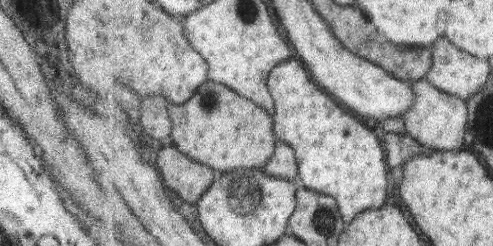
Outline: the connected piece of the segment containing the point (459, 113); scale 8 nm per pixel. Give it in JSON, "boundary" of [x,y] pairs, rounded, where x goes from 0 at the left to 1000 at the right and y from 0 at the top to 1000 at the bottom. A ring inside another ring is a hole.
{"boundary":[[[870,321],[832,337],[844,362],[844,423],[813,476],[822,488],[828,537],[864,593],[880,593],[892,610],[941,610],[955,504],[951,407],[888,358]]]}

